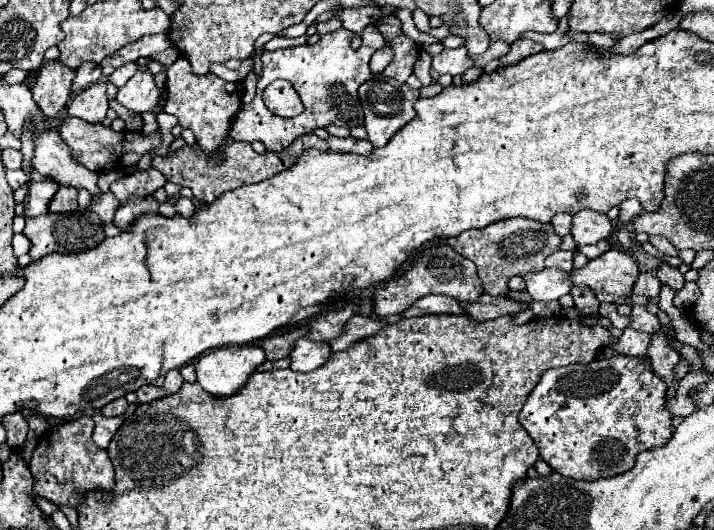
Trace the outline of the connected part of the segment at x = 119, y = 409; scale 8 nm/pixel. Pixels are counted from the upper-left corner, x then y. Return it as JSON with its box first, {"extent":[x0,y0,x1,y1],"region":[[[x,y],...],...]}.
{"extent":[100,398,128,416],"region":[[[118,398],[118,400],[110,402],[108,406],[104,406],[100,412],[102,412],[104,416],[122,416],[122,414],[126,412],[126,408],[128,408],[126,398]]]}

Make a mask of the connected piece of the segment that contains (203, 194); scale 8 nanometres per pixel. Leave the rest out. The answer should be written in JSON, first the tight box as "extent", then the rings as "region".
{"extent":[152,134,328,204],"region":[[[304,134],[304,136],[298,137],[288,148],[282,150],[282,152],[266,152],[266,154],[256,154],[250,146],[250,142],[230,142],[224,150],[224,156],[220,156],[218,152],[214,152],[212,156],[208,156],[198,144],[184,144],[182,148],[178,150],[170,150],[166,156],[154,156],[152,158],[152,166],[156,170],[160,170],[168,182],[174,182],[178,186],[188,186],[194,194],[194,198],[198,200],[198,204],[212,204],[220,194],[228,192],[228,190],[234,190],[238,186],[244,186],[244,184],[254,184],[254,182],[260,182],[260,180],[266,180],[282,170],[288,170],[292,168],[298,158],[308,148],[316,148],[320,152],[326,152],[328,150],[328,144],[326,140],[318,138],[316,134]]]}

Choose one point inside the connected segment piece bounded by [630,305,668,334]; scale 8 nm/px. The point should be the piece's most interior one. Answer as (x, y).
(644, 321)

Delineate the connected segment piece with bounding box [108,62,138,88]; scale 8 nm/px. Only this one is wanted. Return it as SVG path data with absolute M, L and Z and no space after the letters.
M128 62L128 64L120 66L120 68L116 68L108 80L120 88L120 86L124 86L136 72L138 72L138 64L136 64L136 62Z

